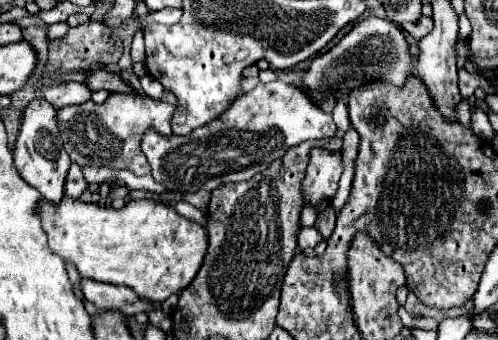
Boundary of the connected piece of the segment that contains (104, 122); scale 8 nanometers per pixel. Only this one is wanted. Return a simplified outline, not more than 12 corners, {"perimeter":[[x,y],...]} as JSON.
{"perimeter":[[113,93],[57,111],[77,165],[149,175],[139,141],[175,105]]}

